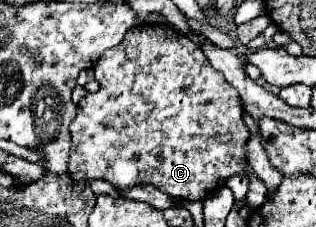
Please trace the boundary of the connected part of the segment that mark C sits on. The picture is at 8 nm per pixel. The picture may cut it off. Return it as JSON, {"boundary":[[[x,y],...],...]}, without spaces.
{"boundary":[[[140,24],[136,28],[130,28],[130,32],[126,32],[124,40],[118,46],[114,46],[102,54],[102,60],[98,60],[98,64],[94,66],[94,76],[100,84],[100,90],[86,92],[86,96],[78,102],[78,114],[74,118],[74,124],[70,124],[72,148],[70,148],[68,170],[70,170],[70,176],[74,180],[96,180],[96,178],[100,178],[100,180],[108,180],[118,190],[128,190],[128,188],[134,188],[138,184],[152,184],[152,186],[160,188],[162,192],[176,196],[176,198],[182,198],[182,200],[204,200],[210,192],[214,192],[214,188],[224,186],[224,180],[228,180],[232,174],[246,172],[250,176],[250,186],[246,195],[248,206],[257,209],[267,201],[268,190],[266,185],[250,172],[250,168],[246,164],[246,140],[250,138],[250,132],[246,132],[246,124],[242,124],[242,112],[244,110],[242,110],[238,92],[224,80],[224,76],[218,70],[212,68],[212,64],[206,60],[204,52],[190,38],[176,32],[168,24]]]}

